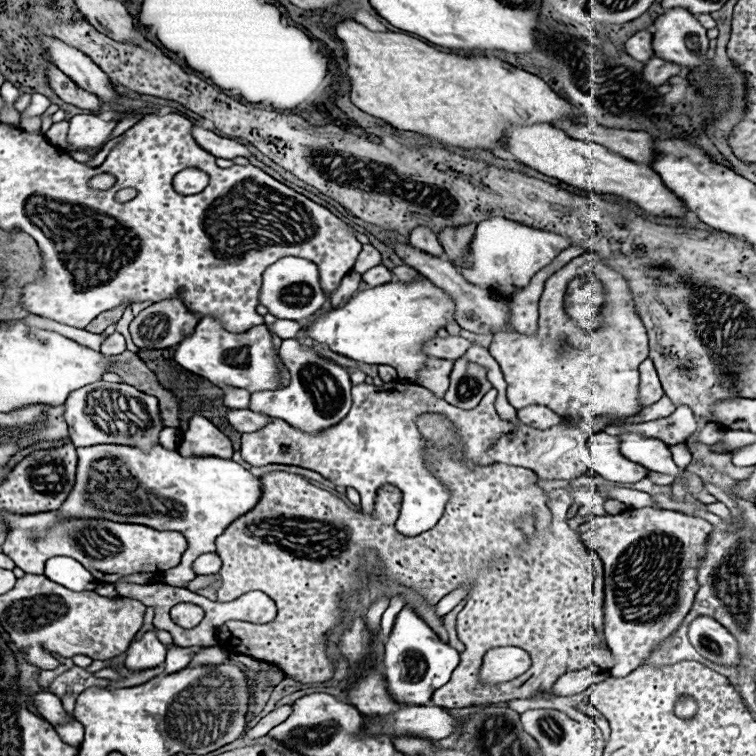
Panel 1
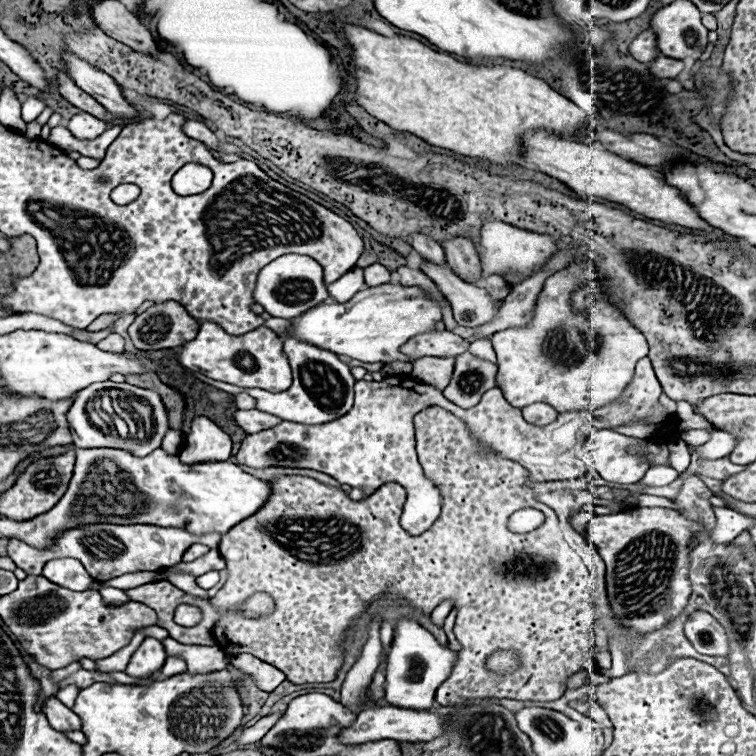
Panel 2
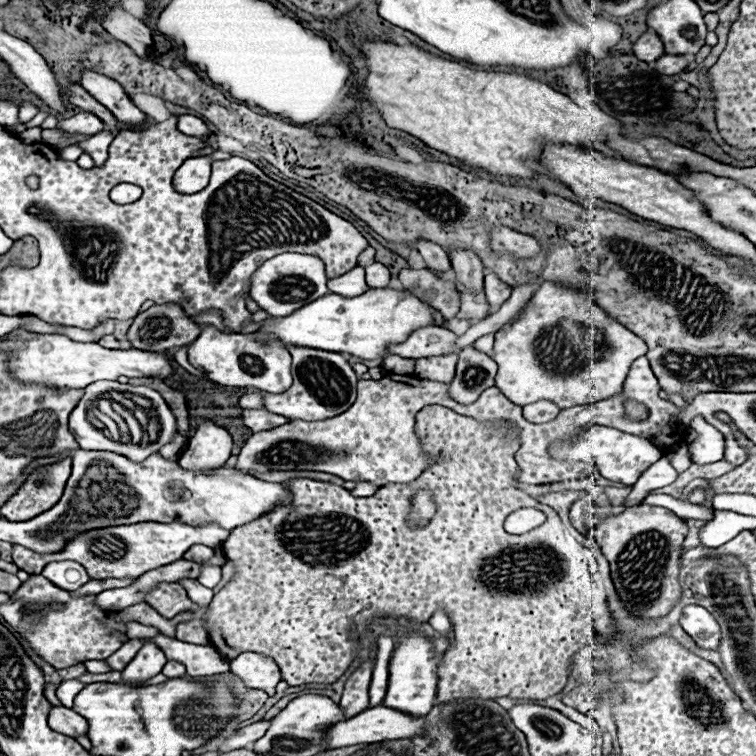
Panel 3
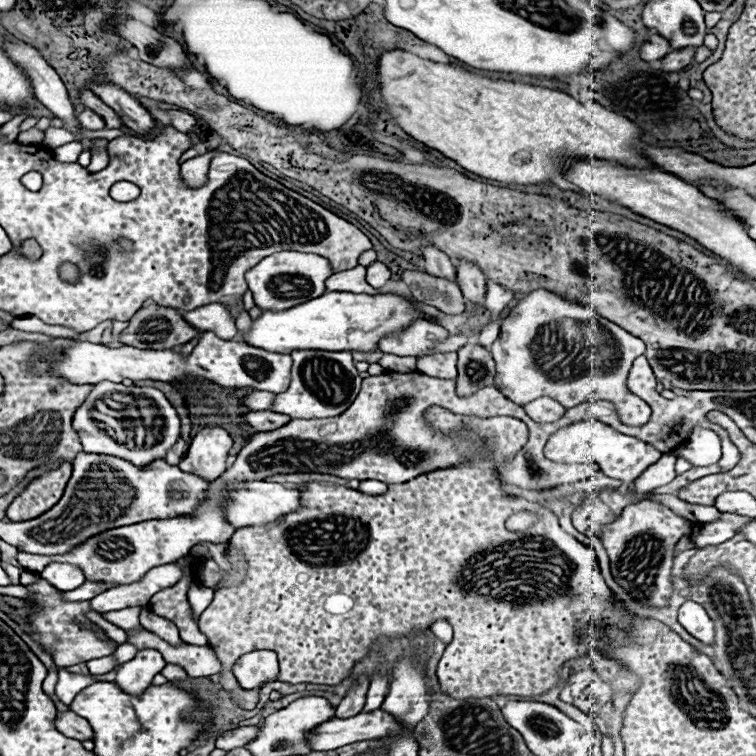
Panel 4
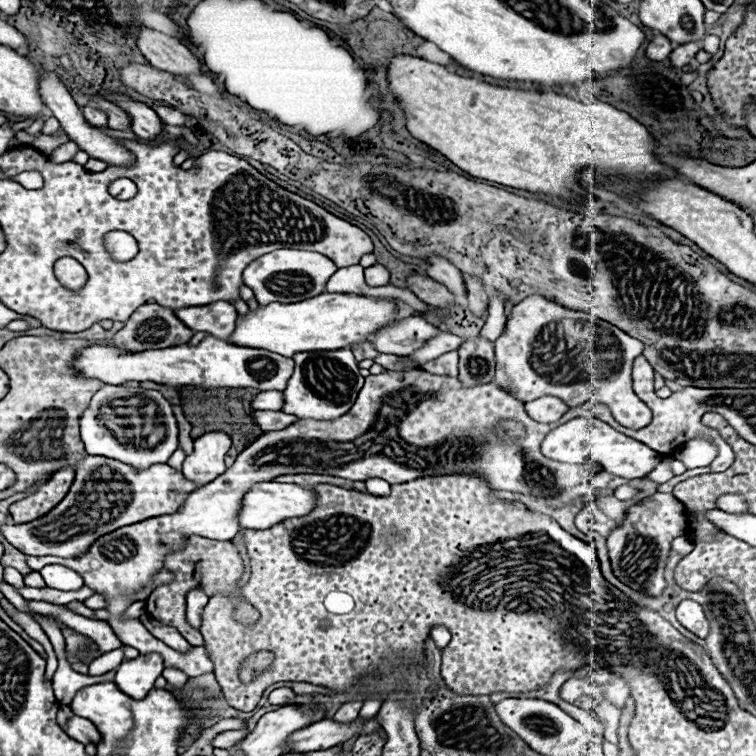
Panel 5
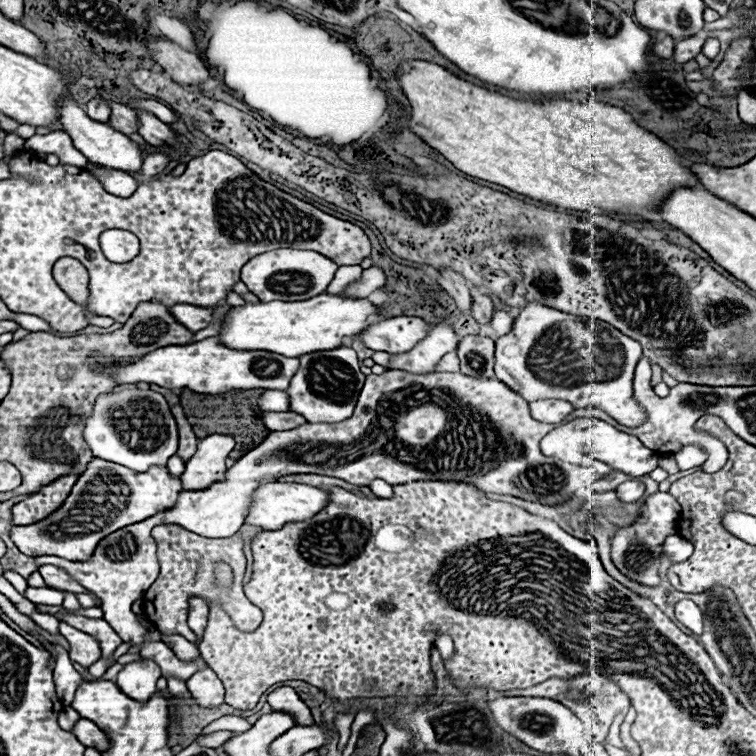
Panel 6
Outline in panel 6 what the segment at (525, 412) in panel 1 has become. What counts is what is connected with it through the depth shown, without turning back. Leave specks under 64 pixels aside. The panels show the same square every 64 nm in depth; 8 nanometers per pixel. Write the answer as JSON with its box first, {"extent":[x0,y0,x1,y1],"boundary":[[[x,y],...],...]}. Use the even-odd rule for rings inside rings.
{"extent":[530,398,574,424],"boundary":[[[548,398],[548,400],[536,400],[536,402],[530,402],[532,418],[538,420],[538,422],[558,424],[558,422],[562,422],[562,418],[568,416],[572,410],[574,410],[574,406],[572,406],[570,402],[566,402],[566,400],[554,400],[554,398]]]}

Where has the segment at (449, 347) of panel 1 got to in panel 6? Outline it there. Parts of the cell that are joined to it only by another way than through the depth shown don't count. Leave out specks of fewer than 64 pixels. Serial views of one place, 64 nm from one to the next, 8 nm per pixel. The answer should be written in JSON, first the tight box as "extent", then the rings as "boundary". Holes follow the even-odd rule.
{"extent":[354,316,428,354],"boundary":[[[396,316],[370,324],[370,328],[366,328],[366,332],[362,330],[354,340],[364,342],[364,346],[372,350],[398,354],[414,348],[414,344],[426,336],[426,328],[428,324],[422,318]]]}

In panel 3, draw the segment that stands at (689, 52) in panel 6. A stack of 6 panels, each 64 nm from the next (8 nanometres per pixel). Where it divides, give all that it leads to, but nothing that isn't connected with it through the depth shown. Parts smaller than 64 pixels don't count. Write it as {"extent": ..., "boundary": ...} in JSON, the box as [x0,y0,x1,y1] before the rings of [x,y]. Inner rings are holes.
{"extent":[656,54,688,76],"boundary":[[[664,54],[656,62],[656,70],[666,74],[666,76],[680,74],[680,72],[684,72],[686,66],[688,66],[688,58],[686,56],[674,56],[674,54]]]}

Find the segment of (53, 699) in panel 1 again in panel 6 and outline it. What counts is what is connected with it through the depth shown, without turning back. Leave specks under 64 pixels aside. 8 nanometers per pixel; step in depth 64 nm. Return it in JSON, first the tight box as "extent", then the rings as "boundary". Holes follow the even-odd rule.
{"extent":[72,718,110,752],"boundary":[[[80,718],[80,720],[76,722],[72,734],[74,734],[84,746],[92,746],[92,748],[96,748],[98,752],[104,752],[104,750],[110,748],[108,736],[106,736],[94,722],[90,722],[90,720],[86,720],[86,718]]]}

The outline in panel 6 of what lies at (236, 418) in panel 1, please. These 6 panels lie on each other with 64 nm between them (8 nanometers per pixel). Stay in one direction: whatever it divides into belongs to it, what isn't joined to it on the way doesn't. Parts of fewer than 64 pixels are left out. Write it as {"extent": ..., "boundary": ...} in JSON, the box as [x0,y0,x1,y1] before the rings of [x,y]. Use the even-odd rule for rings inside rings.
{"extent":[262,412,306,430],"boundary":[[[266,412],[262,414],[262,422],[268,430],[292,430],[306,424],[306,418],[296,412]]]}

